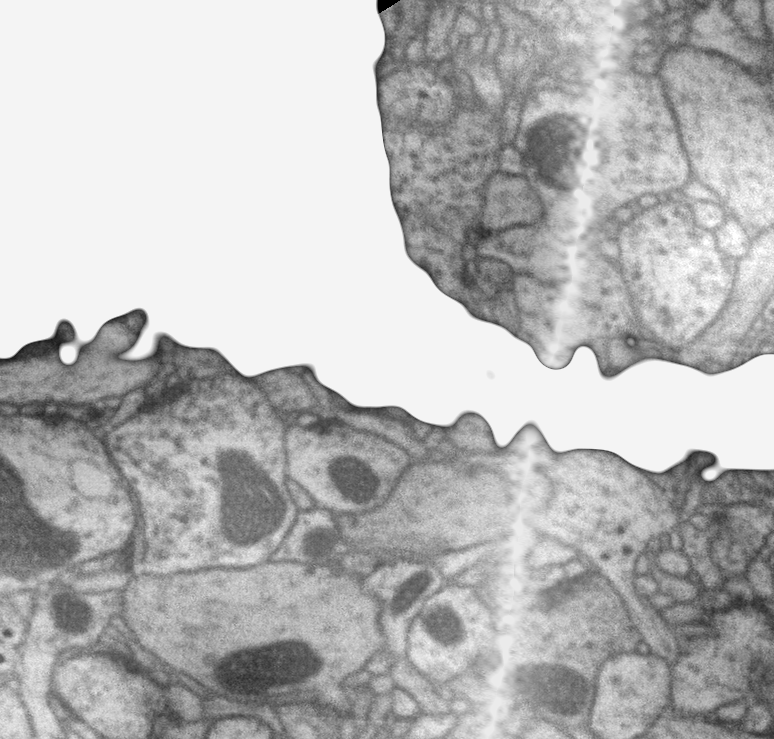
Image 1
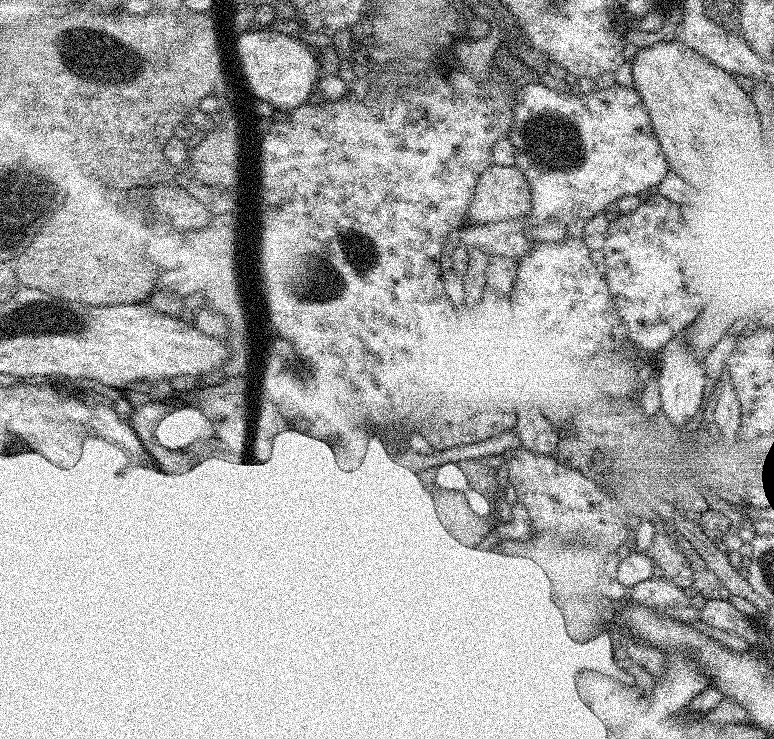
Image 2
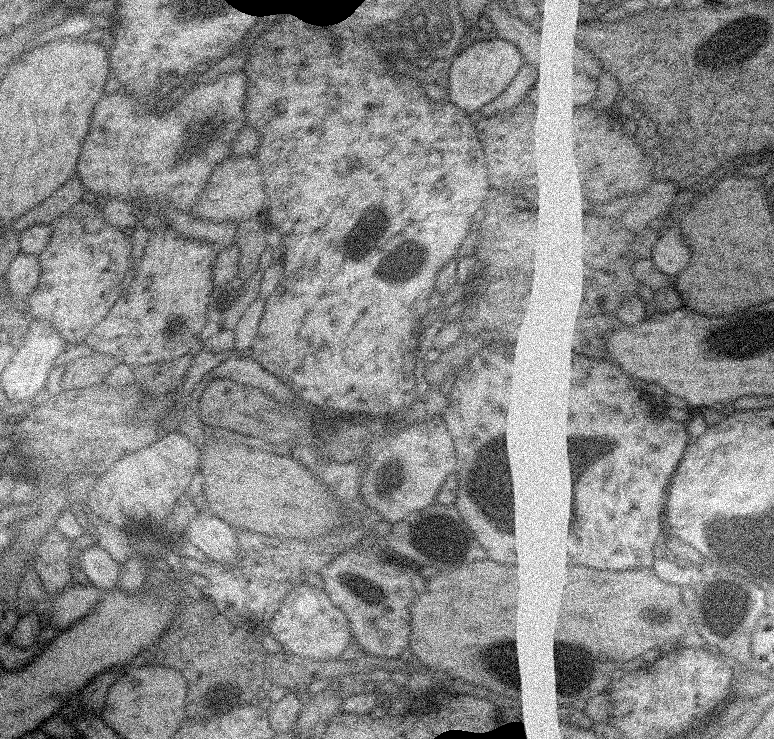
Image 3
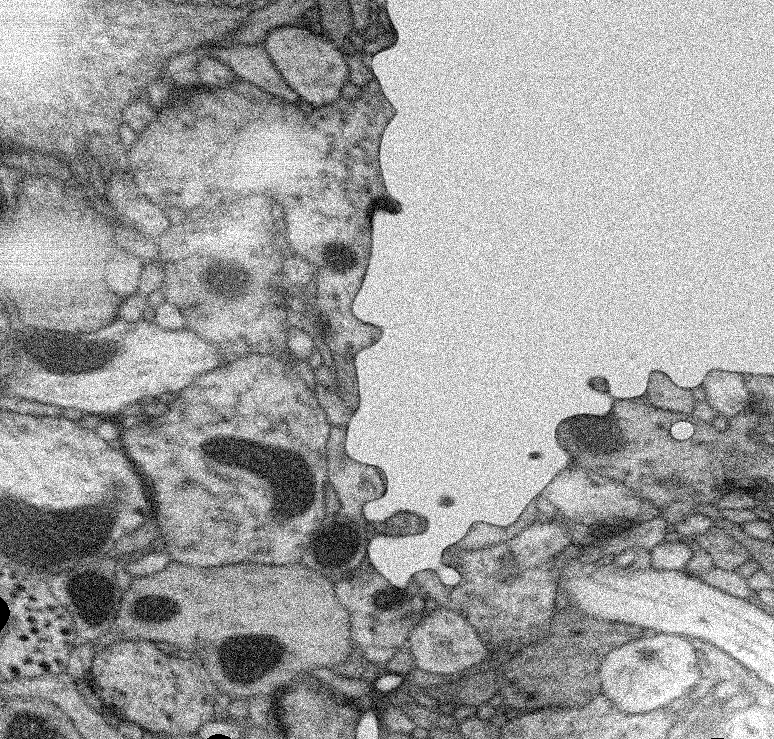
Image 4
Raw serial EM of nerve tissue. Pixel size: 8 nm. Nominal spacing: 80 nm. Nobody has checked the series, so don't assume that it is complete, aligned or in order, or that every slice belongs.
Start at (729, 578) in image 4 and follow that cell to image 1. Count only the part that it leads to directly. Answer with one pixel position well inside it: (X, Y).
(683, 591)

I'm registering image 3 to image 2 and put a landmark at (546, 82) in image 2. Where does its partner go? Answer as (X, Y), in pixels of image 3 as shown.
(217, 69)

